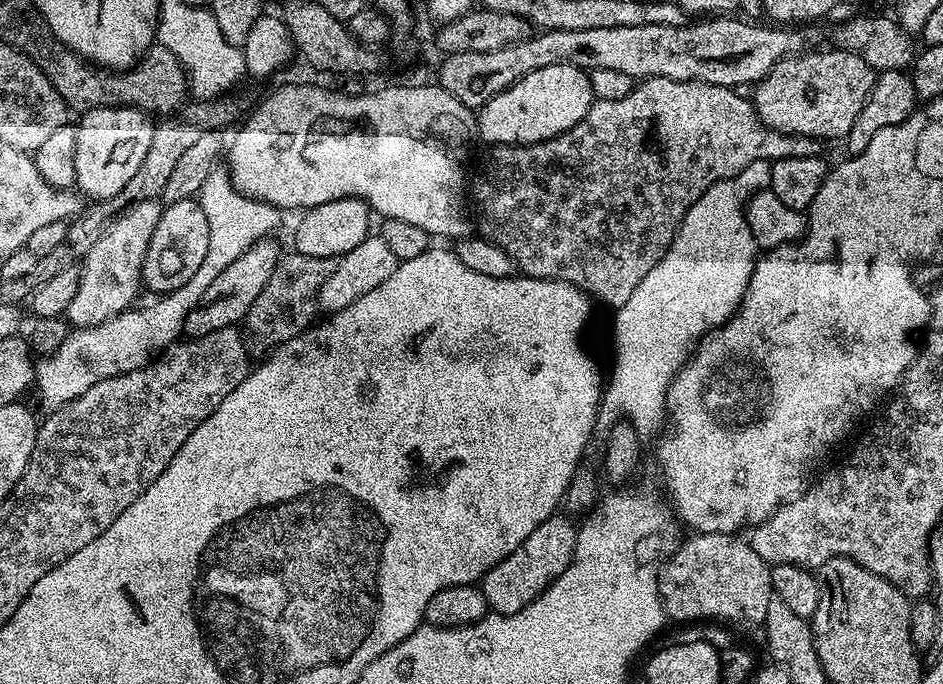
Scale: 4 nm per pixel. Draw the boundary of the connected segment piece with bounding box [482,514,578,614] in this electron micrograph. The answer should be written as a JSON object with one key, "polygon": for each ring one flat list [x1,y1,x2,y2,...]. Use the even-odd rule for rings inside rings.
{"polygon":[[553,514,549,520,542,522,506,558,502,558,485,575,482,581,484,597,489,609,502,614,518,614,530,602,534,602,543,592,560,577,571,549,576,547,577,525,571,524,561,514]]}

